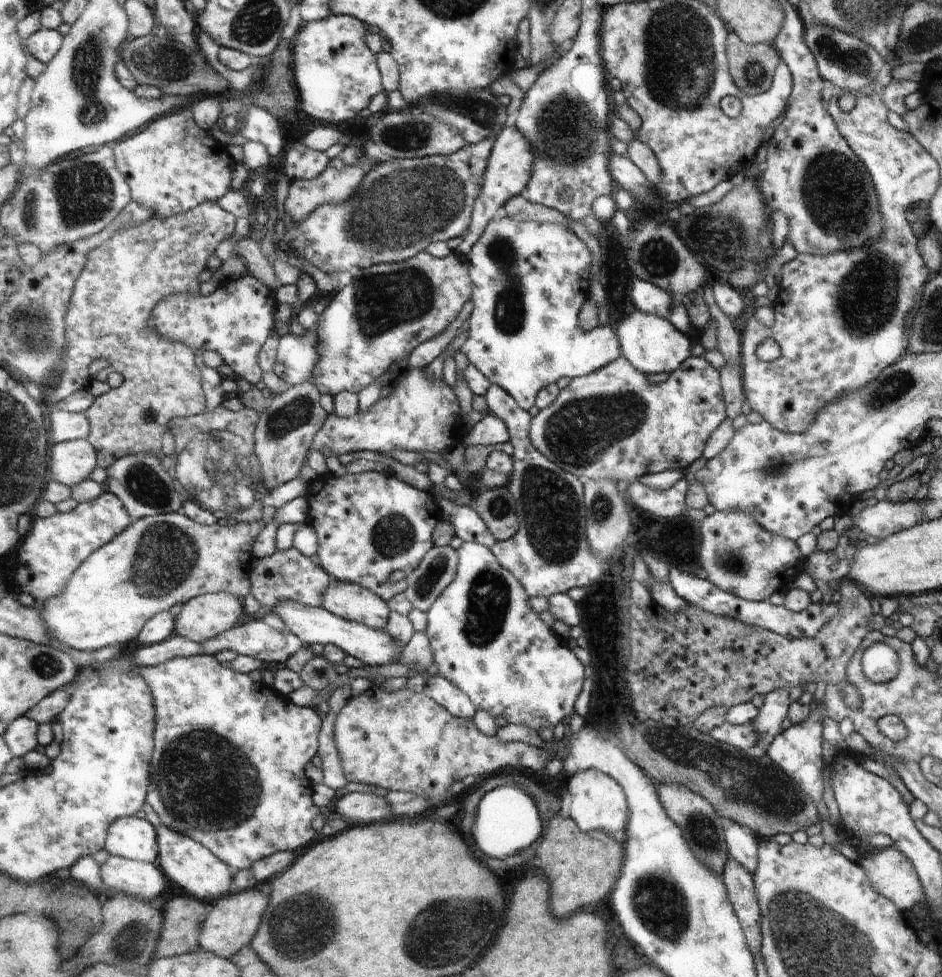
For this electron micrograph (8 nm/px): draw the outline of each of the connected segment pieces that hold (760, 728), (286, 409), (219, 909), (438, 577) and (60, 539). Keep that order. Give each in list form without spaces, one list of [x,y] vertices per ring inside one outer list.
[[[776,689],[765,696],[764,703],[759,708],[759,715],[754,719],[756,730],[761,734],[761,742],[756,754],[764,753],[777,734],[782,730],[782,722],[786,720],[786,700],[790,689]]]
[[[312,381],[294,384],[294,386],[288,386],[284,392],[273,394],[270,406],[260,413],[252,448],[260,462],[260,472],[262,473],[260,483],[266,486],[266,490],[274,490],[298,476],[298,472],[306,460],[306,454],[311,451],[312,438],[315,438],[322,426],[325,426],[326,412],[322,410],[318,398],[320,398],[320,394]]]
[[[248,888],[239,893],[230,893],[213,903],[201,934],[202,949],[221,957],[233,958],[245,946],[250,945],[258,930],[262,912],[270,902],[268,898],[269,894]]]
[[[434,546],[426,553],[421,564],[405,579],[408,583],[405,593],[413,608],[427,612],[454,580],[457,564],[457,550],[450,546]]]
[[[106,489],[94,502],[80,503],[69,513],[40,518],[35,522],[32,534],[22,542],[18,552],[13,588],[18,593],[27,593],[36,599],[42,608],[47,599],[64,594],[71,576],[102,546],[109,545],[124,533],[136,520],[117,494]]]

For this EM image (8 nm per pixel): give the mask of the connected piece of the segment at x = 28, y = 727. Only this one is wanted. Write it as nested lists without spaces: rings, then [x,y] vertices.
[[[26,716],[18,717],[9,723],[9,728],[4,735],[15,757],[24,757],[40,746],[40,725],[36,719]]]

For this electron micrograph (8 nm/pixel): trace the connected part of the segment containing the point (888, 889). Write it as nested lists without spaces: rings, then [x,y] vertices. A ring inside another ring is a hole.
[[[894,846],[886,847],[880,853],[867,855],[858,863],[867,875],[874,887],[877,887],[879,893],[894,901],[899,909],[912,910],[913,906],[924,899],[924,886],[917,874],[917,870],[910,858]]]

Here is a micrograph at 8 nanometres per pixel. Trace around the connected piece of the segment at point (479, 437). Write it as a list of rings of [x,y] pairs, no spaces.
[[[487,415],[480,422],[472,426],[466,438],[462,440],[462,446],[492,446],[503,444],[509,440],[508,428],[500,418]]]

